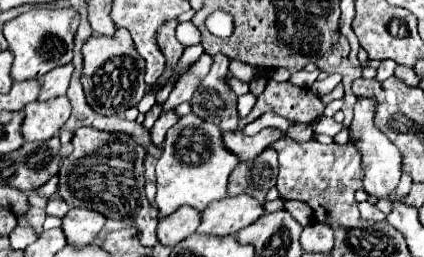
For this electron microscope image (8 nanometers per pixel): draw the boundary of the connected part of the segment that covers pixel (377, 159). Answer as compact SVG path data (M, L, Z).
M357 98L355 102L355 114L353 122L349 124L351 144L361 152L361 166L363 166L363 188L367 194L377 198L387 198L391 194L399 180L401 180L401 152L395 148L393 142L387 140L387 136L375 128L373 124L375 116L375 100L373 98Z

